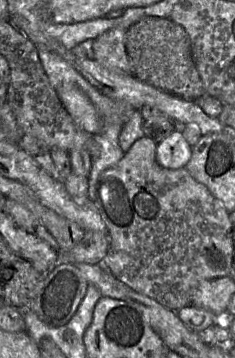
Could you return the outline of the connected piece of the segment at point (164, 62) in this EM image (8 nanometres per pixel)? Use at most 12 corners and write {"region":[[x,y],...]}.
{"region":[[170,18],[126,30],[131,74],[187,101],[206,94],[190,38]]}

